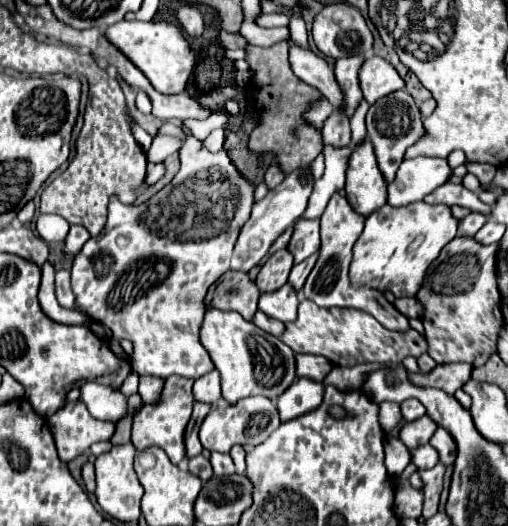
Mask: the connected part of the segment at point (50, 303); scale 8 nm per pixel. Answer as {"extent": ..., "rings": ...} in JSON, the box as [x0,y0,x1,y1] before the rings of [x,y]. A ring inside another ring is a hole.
{"extent":[39,261,89,325],"rings":[[[47,261],[45,265],[41,265],[41,287],[39,287],[39,303],[41,303],[41,309],[53,319],[53,321],[59,321],[59,323],[67,323],[67,325],[73,325],[73,323],[79,323],[79,325],[89,325],[89,317],[85,317],[83,313],[79,311],[71,311],[71,309],[65,309],[57,303],[55,299],[55,269],[53,265]]]}

